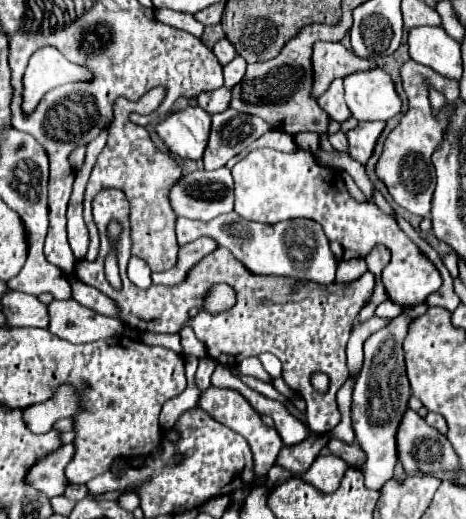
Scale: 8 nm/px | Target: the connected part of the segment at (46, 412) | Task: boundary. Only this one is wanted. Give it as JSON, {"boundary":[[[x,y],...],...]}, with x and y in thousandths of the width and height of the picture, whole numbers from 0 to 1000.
{"boundary":[[[124,750],[107,773],[60,784],[52,792],[52,815],[69,834],[99,834],[124,807],[155,803],[163,792],[167,765],[159,765],[159,750]]]}

